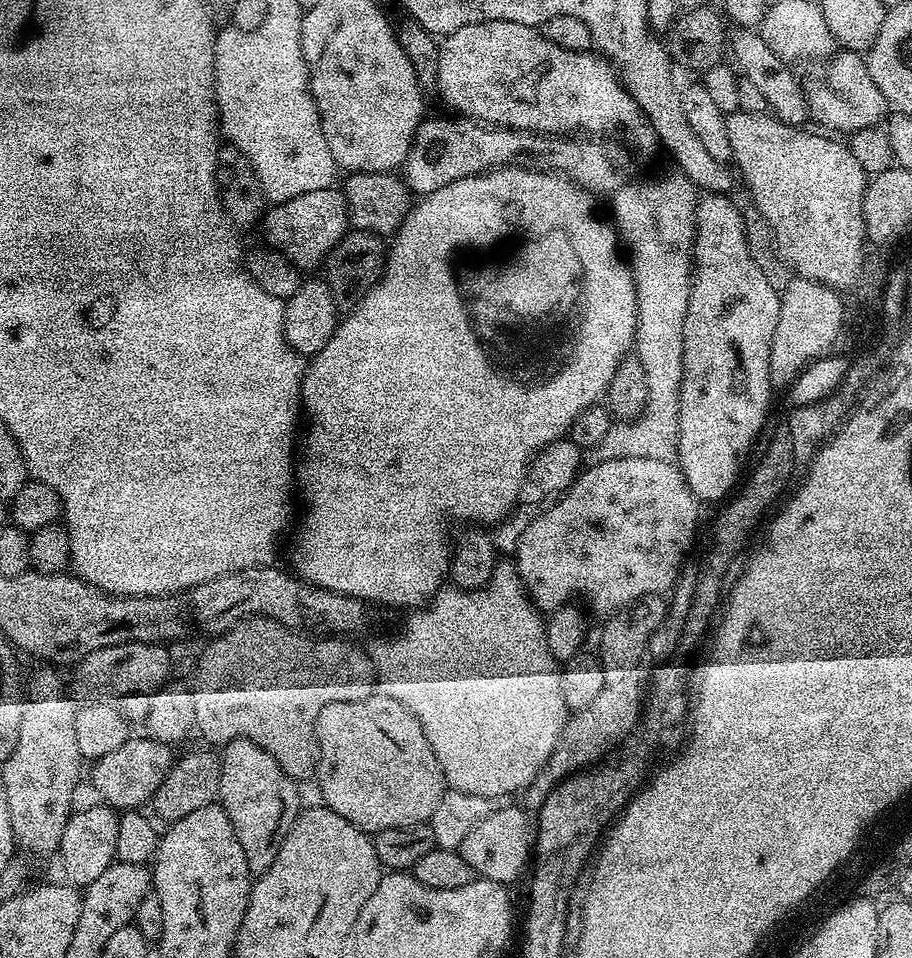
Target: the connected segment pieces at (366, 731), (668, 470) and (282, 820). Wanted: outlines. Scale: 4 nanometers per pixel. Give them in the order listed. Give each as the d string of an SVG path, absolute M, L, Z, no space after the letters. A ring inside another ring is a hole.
M373 694L365 700L336 700L318 714L316 738L323 803L342 814L355 828L375 834L391 828L428 824L433 819L434 810L446 791L444 775L418 718L406 706L383 694Z
M615 456L612 460L601 459L600 464L592 464L583 469L571 488L559 497L557 504L552 504L541 516L536 516L524 528L520 541L516 544L516 557L514 563L516 572L520 575L520 583L524 591L541 609L555 610L564 607L572 601L584 600L583 607L589 613L597 612L600 618L607 618L623 609L632 607L643 596L655 596L667 593L667 588L676 580L692 543L696 540L696 527L700 524L701 501L690 490L686 478L680 473L679 467L672 460L659 460L658 458L632 458L630 456Z
M232 740L223 745L218 800L234 826L234 834L246 854L246 866L253 877L274 866L274 858L278 858L278 850L290 826L302 811L300 792L296 788L299 788L297 781L291 780L282 766L254 742Z

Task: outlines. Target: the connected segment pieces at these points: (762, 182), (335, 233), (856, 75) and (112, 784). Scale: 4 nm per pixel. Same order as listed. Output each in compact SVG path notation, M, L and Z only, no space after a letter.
M737 110L727 117L727 121L732 160L738 172L738 167L740 167L740 172L744 175L744 184L748 187L749 194L752 195L751 203L760 211L762 218L766 218L766 222L770 222L770 226L776 235L776 245L780 248L780 255L784 257L789 269L797 277L813 280L814 282L825 284L837 290L845 290L844 288L851 289L855 285L857 278L860 277L861 271L866 264L866 251L864 252L864 244L866 245L866 233L864 230L864 190L868 186L869 177L862 170L862 166L858 166L858 161L854 159L854 154L848 149L847 143L840 141L839 144L838 141L831 140L831 138L836 138L828 134L815 136L812 132L804 132L808 130L777 120L775 115L769 114L768 112L741 112Z
M333 186L322 190L310 190L310 194L298 194L298 198L290 198L283 202L276 202L265 211L262 217L262 229L267 247L275 248L283 256L287 256L297 268L307 270L307 268L319 269L324 260L332 253L332 248L349 231L350 221L348 219L348 203L344 201L343 191L339 187Z
M840 50L827 61L827 64L828 77L824 80L824 88L807 89L809 117L824 127L821 129L831 130L833 133L851 134L863 128L883 125L889 115L890 105L882 90L874 86L865 57Z
M129 738L118 750L98 758L91 765L92 786L100 794L105 805L116 810L140 810L155 796L158 786L168 776L174 763L173 745L163 744L151 738Z

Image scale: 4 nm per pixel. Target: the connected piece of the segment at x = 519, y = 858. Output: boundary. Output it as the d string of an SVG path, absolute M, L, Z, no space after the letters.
M498 806L489 816L475 821L469 827L472 829L465 834L464 841L458 844L458 851L462 854L462 858L466 858L466 862L470 862L472 871L477 877L493 880L495 884L511 885L511 880L516 880L523 874L524 867L526 867L526 872L534 856L534 824L533 821L531 824L528 820L531 820L529 813L525 812L523 807L504 808L504 806Z

